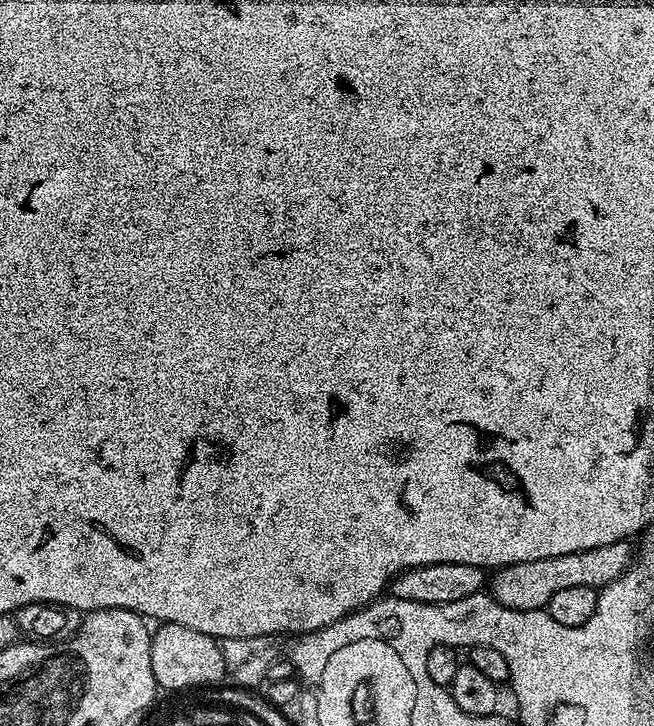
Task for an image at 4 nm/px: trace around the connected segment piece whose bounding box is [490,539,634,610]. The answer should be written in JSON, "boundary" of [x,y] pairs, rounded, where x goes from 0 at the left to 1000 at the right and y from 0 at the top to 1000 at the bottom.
{"boundary":[[[965,742],[933,747],[933,752],[908,752],[878,763],[853,763],[853,769],[823,769],[817,774],[792,774],[757,784],[749,793],[749,820],[780,840],[832,840],[841,824],[876,807],[902,807],[913,813],[940,804],[969,770]]]}

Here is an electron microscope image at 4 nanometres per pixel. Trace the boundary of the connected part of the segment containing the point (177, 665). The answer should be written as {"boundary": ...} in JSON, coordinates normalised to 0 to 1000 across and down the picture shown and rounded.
{"boundary":[[[246,858],[240,865],[245,866],[232,871],[229,895],[229,917],[235,917],[240,949],[258,948],[263,953],[275,953],[280,948],[312,948],[317,942],[335,944],[335,937],[349,931],[343,895],[332,877],[277,860]]]}

